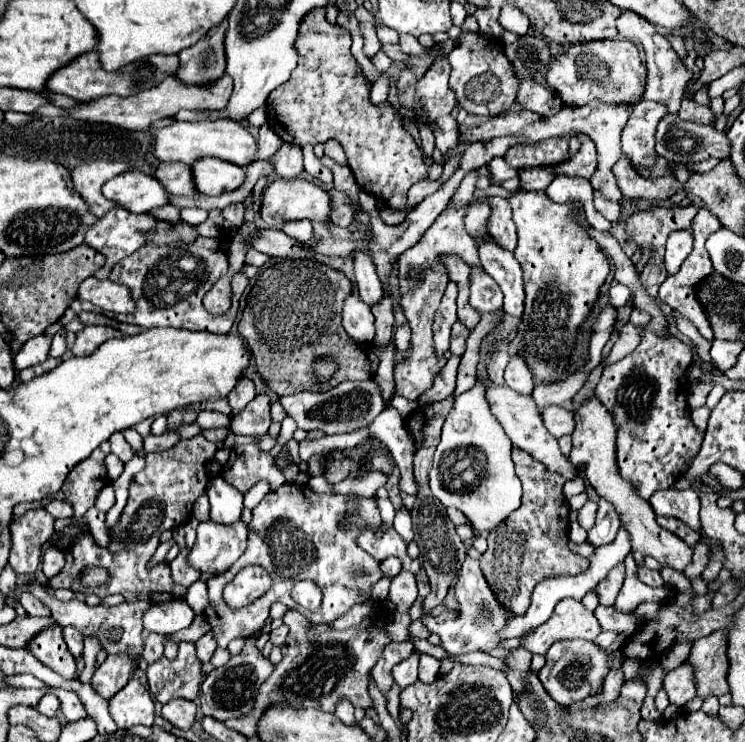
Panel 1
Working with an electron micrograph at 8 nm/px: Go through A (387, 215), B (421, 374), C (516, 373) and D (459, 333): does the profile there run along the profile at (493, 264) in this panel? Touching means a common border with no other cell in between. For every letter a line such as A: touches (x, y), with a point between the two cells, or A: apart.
A: apart
B: touches (478, 254)
C: apart
D: apart

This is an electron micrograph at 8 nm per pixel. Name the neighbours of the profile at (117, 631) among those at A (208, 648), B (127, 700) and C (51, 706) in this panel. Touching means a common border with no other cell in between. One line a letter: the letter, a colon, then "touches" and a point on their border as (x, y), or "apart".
A: apart
B: apart
C: apart

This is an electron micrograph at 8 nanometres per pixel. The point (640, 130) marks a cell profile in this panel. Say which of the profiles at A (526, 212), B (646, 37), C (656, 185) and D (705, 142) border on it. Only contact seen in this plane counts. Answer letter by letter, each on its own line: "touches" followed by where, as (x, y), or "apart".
A: apart
B: touches (657, 102)
C: touches (629, 162)
D: touches (655, 131)

